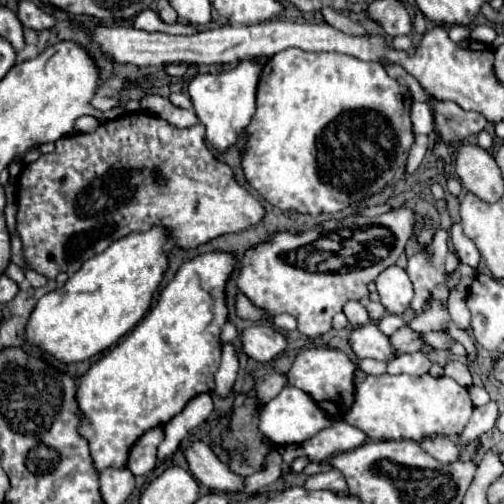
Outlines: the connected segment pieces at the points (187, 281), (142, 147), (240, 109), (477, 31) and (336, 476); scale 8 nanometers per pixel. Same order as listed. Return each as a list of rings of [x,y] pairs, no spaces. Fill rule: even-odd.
[[[210,252],[182,264],[174,280],[166,284],[146,316],[126,334],[114,350],[106,352],[80,378],[76,388],[76,402],[80,408],[78,432],[88,440],[96,472],[104,468],[126,468],[132,444],[156,426],[164,426],[198,394],[214,388],[214,372],[220,362],[220,330],[226,322],[228,310],[224,302],[224,286],[234,268],[234,258],[226,252]]]
[[[146,112],[104,122],[90,134],[60,138],[52,154],[42,154],[36,162],[24,166],[16,182],[16,202],[16,234],[22,240],[24,260],[32,270],[50,280],[58,276],[62,262],[66,272],[72,274],[112,242],[132,232],[148,232],[152,226],[164,228],[178,248],[192,250],[220,234],[250,228],[264,216],[262,204],[238,186],[232,170],[216,160],[206,146],[202,124],[180,130]]]
[[[242,60],[234,70],[222,74],[198,74],[196,80],[196,114],[200,122],[206,126],[206,140],[218,152],[226,152],[232,148],[242,132],[246,130],[254,106],[256,106],[256,86],[260,78],[260,66]]]
[[[476,26],[472,30],[472,38],[478,42],[484,42],[484,44],[492,44],[492,40],[496,38],[496,32],[490,26]]]
[[[328,470],[328,472],[308,476],[304,482],[304,488],[308,488],[308,490],[332,490],[332,492],[348,494],[348,486],[346,486],[346,480],[340,474],[340,470]]]

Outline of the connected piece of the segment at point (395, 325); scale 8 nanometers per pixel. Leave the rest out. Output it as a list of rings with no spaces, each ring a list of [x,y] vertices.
[[[386,314],[382,320],[378,320],[376,322],[378,326],[380,326],[380,330],[384,332],[384,334],[394,334],[398,328],[402,328],[406,322],[400,318],[400,316],[396,316],[396,314]]]

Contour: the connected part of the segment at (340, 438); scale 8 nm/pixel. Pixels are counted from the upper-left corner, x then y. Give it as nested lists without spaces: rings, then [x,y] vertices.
[[[340,420],[338,424],[324,428],[314,438],[310,438],[308,442],[304,442],[300,446],[280,448],[280,454],[282,454],[284,462],[292,462],[300,456],[308,456],[312,462],[320,464],[320,462],[328,460],[332,454],[354,450],[364,442],[366,442],[366,434],[360,428],[350,426],[344,420]]]

